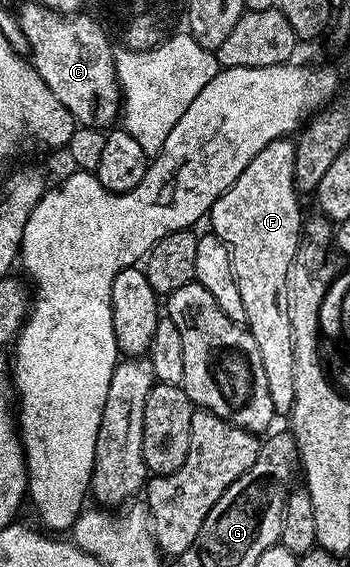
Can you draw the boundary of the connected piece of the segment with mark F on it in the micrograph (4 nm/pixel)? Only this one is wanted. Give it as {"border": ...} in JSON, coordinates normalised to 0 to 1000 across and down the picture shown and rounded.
{"border":[[[826,240],[774,247],[774,254],[763,254],[763,261],[751,261],[751,268],[740,268],[740,275],[729,275],[729,282],[706,289],[706,296],[694,296],[683,317],[671,317],[671,325],[660,325],[660,332],[649,332],[649,339],[637,339],[626,353],[614,353],[591,379],[591,392],[609,397],[600,399],[606,411],[654,434],[671,501],[683,501],[683,522],[694,529],[697,573],[717,586],[717,593],[729,593],[729,607],[740,607],[740,628],[751,628],[751,656],[763,661],[763,691],[774,691],[774,720],[791,734],[834,732],[843,713],[843,628],[831,564],[814,527],[814,481],[843,451],[849,432],[860,427],[866,404],[860,356],[849,351],[854,337],[837,321],[846,259],[846,249]]]}

